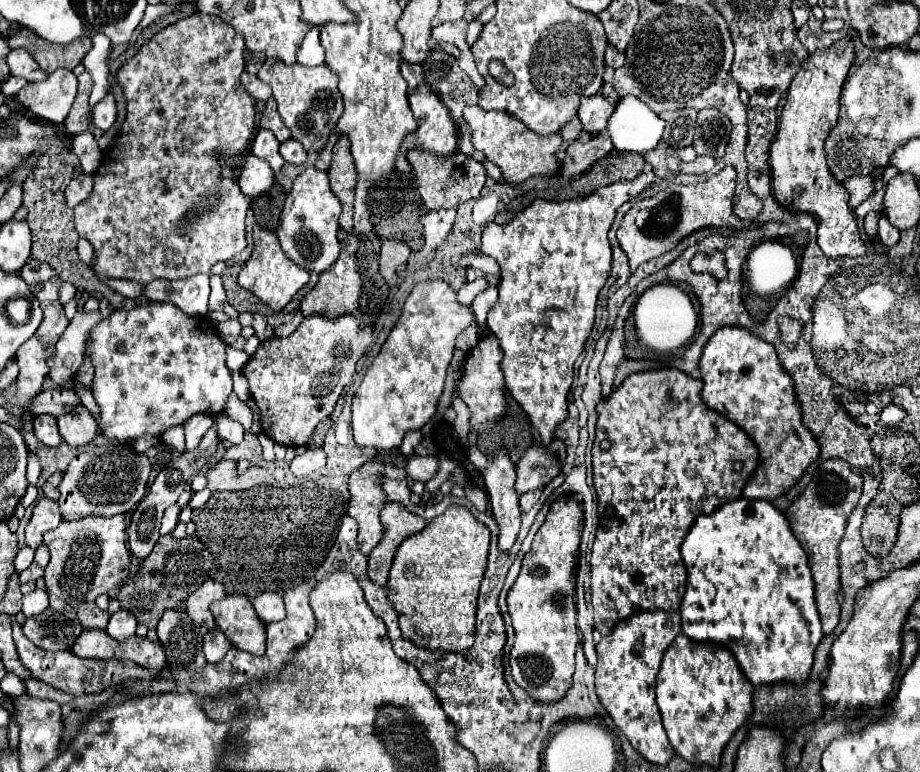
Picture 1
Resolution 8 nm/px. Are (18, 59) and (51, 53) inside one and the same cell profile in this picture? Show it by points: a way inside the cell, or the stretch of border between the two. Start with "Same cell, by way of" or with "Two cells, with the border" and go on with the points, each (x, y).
Two cells, with the border (10, 50), (22, 48), (30, 52), (41, 67), (41, 70), (44, 70), (48, 75)

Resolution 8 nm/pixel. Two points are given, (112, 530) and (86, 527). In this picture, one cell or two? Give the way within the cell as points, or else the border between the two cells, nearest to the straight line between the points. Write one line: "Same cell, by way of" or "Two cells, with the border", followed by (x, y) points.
Same cell, by way of (108, 535), (90, 526)

